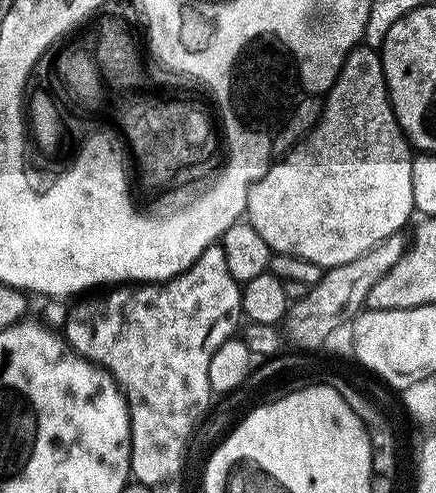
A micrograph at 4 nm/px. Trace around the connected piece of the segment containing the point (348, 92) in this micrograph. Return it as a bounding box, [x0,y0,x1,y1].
[245,47,415,267]

